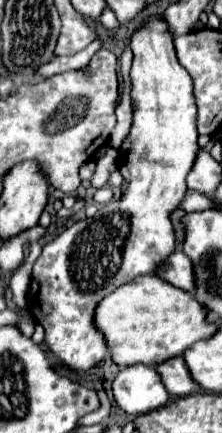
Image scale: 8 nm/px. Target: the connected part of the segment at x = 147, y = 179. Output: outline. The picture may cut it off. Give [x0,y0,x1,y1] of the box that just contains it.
[28,19,198,373]

